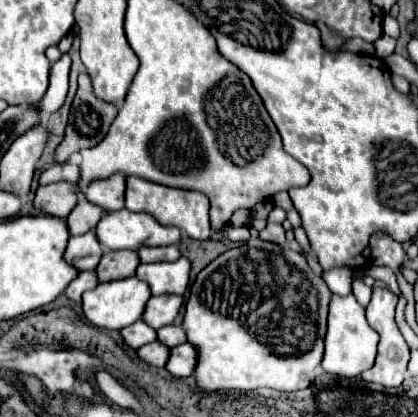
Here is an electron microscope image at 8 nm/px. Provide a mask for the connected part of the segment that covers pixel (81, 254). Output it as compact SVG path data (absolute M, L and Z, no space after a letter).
M96 230L86 232L82 236L70 236L68 248L66 248L66 260L74 264L78 270L94 270L96 264L100 262L100 256L104 254Z

